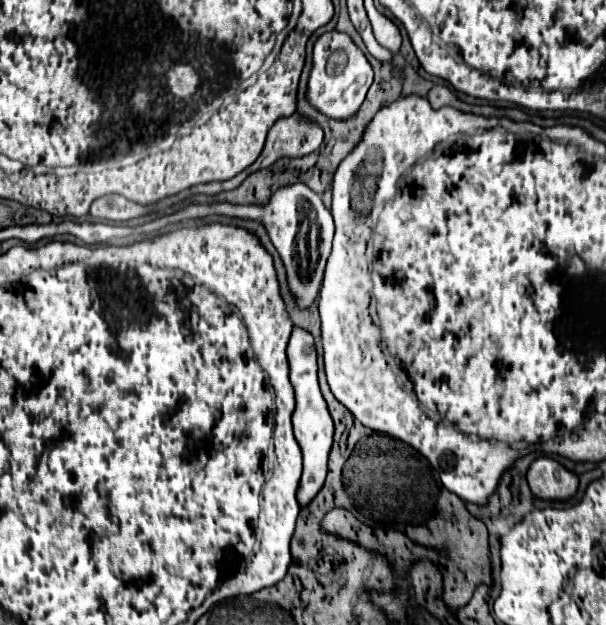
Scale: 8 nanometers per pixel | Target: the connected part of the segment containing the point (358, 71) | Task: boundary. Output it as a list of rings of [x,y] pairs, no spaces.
[[[332,30],[322,34],[314,44],[314,66],[310,72],[306,96],[310,104],[314,104],[322,114],[344,120],[362,106],[366,92],[372,84],[372,78],[374,78],[374,72],[364,52],[352,42],[348,34]]]

